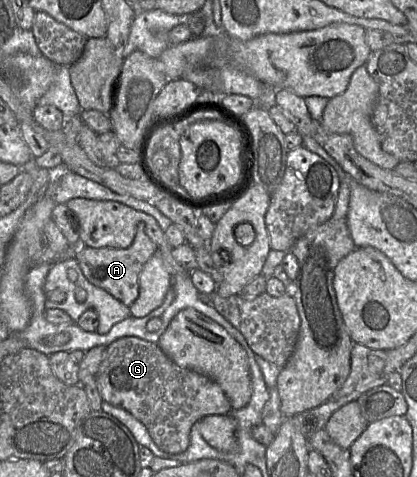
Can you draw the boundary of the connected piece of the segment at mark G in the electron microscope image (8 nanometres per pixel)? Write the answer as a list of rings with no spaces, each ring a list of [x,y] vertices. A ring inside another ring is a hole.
[[[134,336],[119,338],[107,347],[96,380],[102,400],[131,413],[145,425],[158,448],[169,454],[187,450],[191,428],[197,421],[209,415],[228,414],[232,410],[229,399],[214,380],[179,367],[164,354],[158,344]]]

